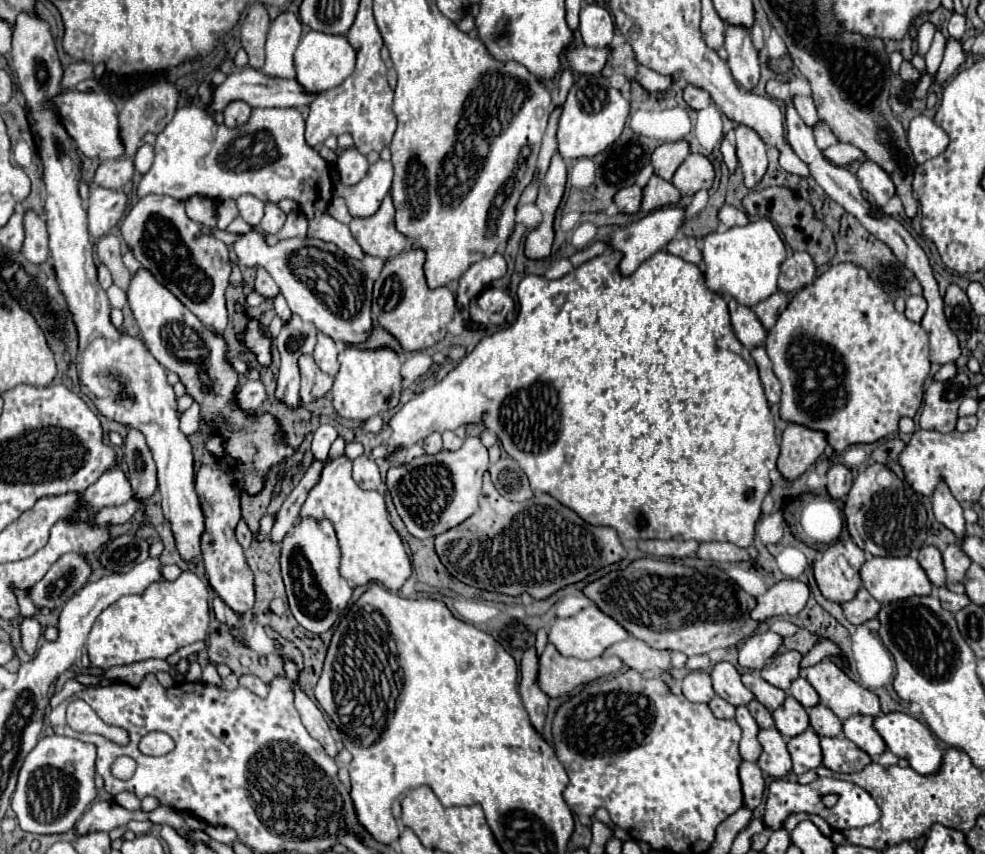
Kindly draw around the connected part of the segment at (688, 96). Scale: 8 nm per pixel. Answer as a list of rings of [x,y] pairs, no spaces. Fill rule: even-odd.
[[[691,84],[685,86],[683,98],[689,104],[689,108],[693,108],[693,110],[703,110],[703,108],[707,108],[711,104],[709,92],[705,92],[705,90],[697,88],[697,86],[691,86]]]

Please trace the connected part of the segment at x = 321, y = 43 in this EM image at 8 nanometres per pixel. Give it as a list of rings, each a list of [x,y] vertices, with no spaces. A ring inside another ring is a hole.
[[[307,32],[297,50],[295,50],[295,68],[297,68],[297,82],[307,92],[325,92],[337,88],[355,68],[357,50],[349,44],[345,34],[325,34],[325,32]]]

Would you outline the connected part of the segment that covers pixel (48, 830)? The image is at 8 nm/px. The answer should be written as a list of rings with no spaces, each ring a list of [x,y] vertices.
[[[45,736],[25,758],[11,808],[25,832],[31,834],[65,834],[69,832],[85,808],[95,800],[95,756],[93,744],[67,738],[67,736]]]

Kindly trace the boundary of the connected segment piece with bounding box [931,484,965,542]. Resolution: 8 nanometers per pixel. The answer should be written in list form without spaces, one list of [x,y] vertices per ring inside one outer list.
[[[945,484],[937,486],[931,500],[933,500],[935,520],[941,522],[945,528],[949,528],[961,542],[961,538],[965,538],[965,518],[963,518],[961,504],[953,498],[953,494]]]

